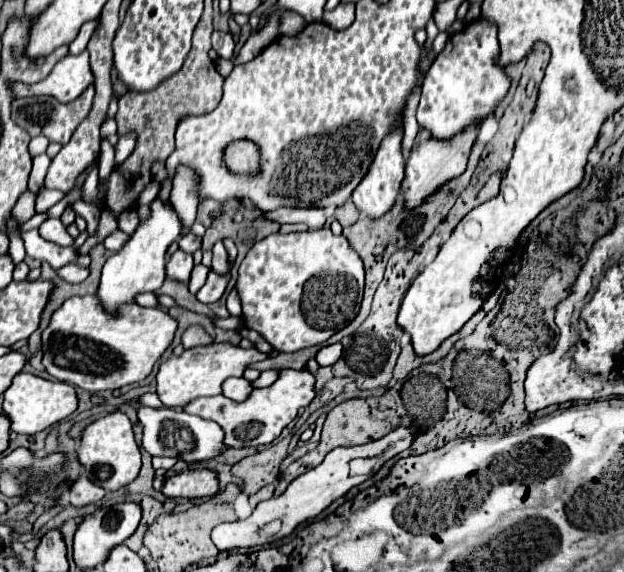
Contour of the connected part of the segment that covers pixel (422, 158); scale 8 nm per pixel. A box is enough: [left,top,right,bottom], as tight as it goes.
[403,125,477,207]

